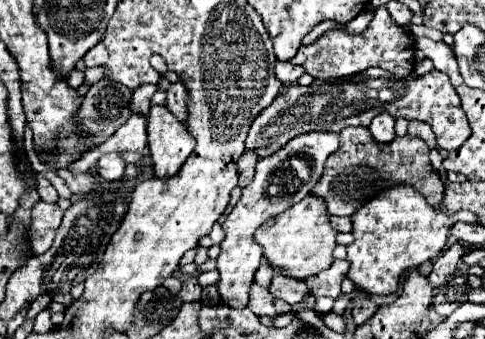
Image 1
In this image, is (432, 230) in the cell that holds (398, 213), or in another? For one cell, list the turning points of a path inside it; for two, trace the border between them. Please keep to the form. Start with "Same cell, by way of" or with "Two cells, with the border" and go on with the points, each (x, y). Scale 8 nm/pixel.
Same cell, by way of (424, 221)

